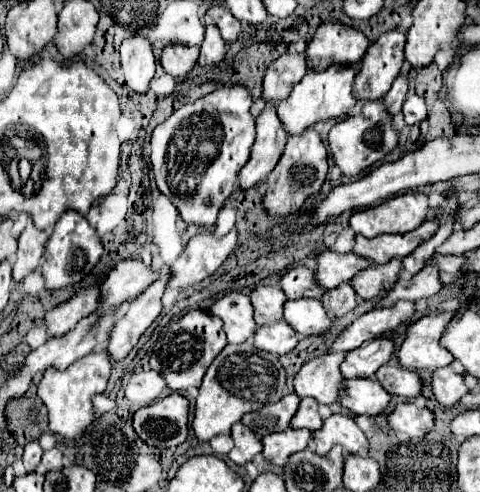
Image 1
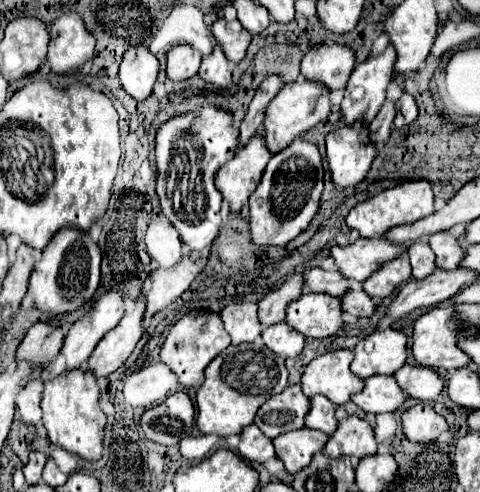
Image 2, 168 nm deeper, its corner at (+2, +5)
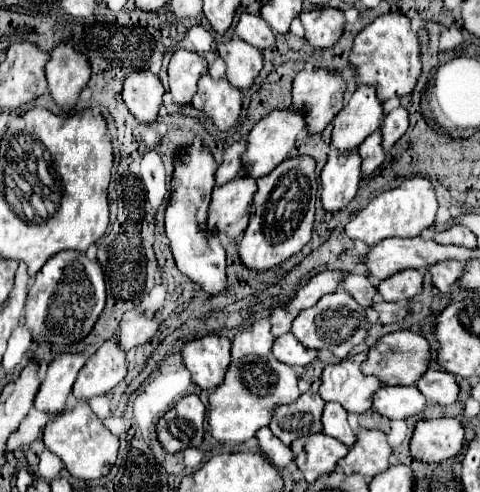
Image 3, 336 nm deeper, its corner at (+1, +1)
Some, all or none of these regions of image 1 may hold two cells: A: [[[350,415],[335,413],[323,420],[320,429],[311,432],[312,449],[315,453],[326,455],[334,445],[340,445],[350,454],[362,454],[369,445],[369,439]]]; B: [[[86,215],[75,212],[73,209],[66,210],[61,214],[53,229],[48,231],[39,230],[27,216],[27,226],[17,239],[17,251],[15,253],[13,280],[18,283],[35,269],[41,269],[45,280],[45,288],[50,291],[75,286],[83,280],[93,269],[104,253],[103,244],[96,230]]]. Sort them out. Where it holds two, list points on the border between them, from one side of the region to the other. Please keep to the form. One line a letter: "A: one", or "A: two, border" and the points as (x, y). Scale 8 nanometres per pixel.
A: one
B: two, border (50, 232), (45, 243), (44, 256), (41, 259), (40, 267)

